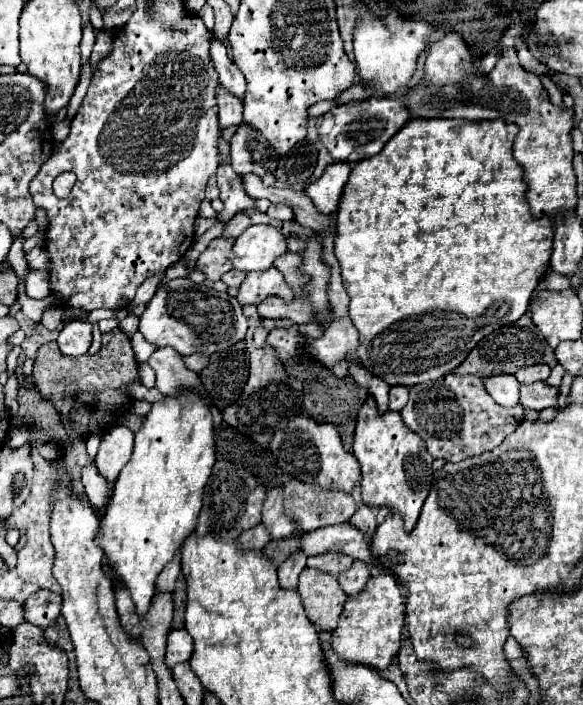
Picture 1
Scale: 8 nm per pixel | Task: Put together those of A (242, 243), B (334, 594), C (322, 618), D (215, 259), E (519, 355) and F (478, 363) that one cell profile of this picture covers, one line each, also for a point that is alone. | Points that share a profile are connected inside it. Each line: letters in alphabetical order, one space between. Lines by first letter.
A
B C
D
E F

